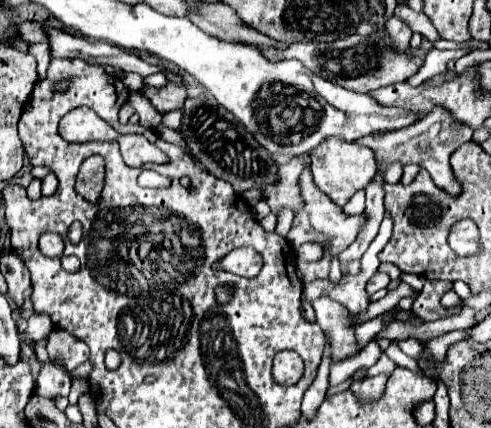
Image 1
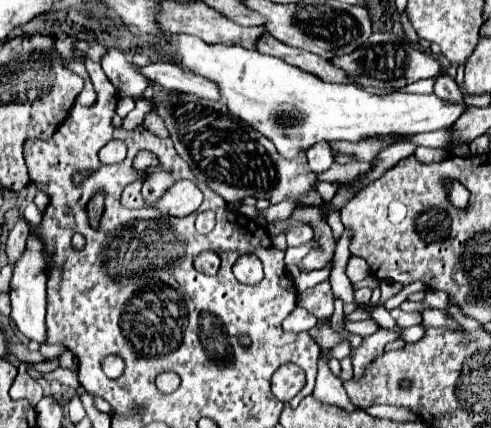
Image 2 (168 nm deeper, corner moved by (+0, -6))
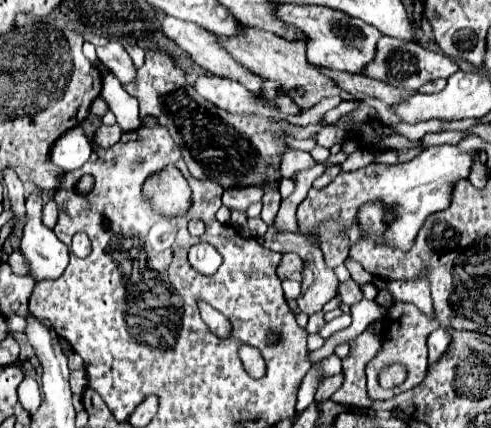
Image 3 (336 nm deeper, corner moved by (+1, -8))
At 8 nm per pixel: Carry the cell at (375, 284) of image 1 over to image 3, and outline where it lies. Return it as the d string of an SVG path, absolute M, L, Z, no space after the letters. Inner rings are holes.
M349 280L349 282L345 282L345 284L339 284L339 296L341 296L343 302L349 304L349 306L353 306L353 304L357 304L357 302L363 300L361 286L359 286L357 282L353 282L353 280Z

